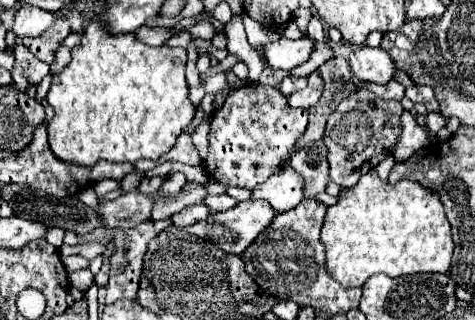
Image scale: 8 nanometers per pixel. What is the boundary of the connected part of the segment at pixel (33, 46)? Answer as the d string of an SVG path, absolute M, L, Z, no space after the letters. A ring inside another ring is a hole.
M56 27L52 33L54 35L48 37L48 39L44 39L44 37L40 37L40 39L24 39L22 43L26 45L26 49L34 57L38 57L44 63L52 63L54 61L54 51L56 51L58 43L62 43L62 39L66 39L70 29L68 27Z

